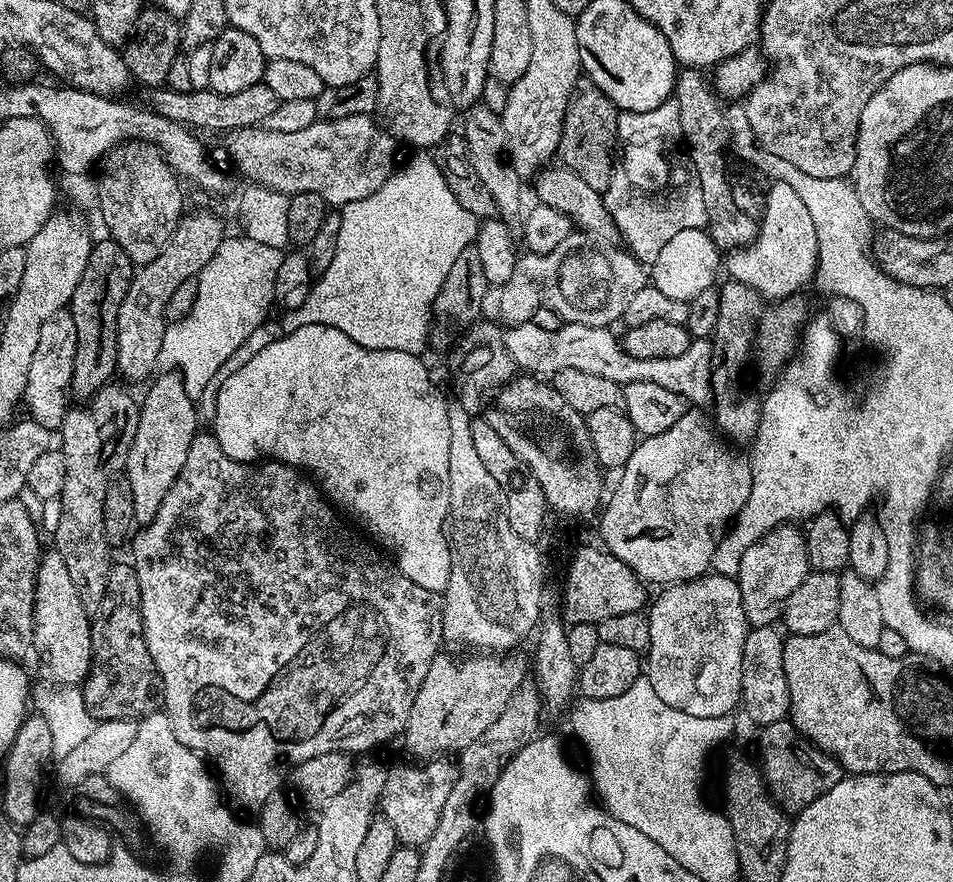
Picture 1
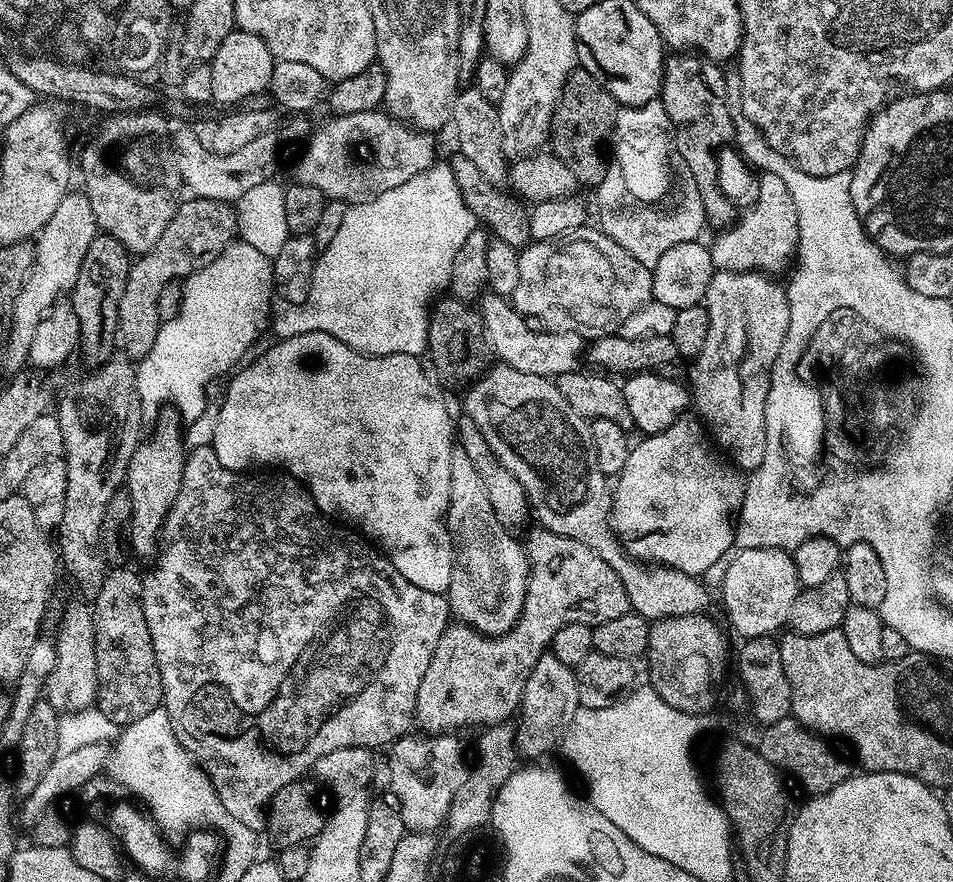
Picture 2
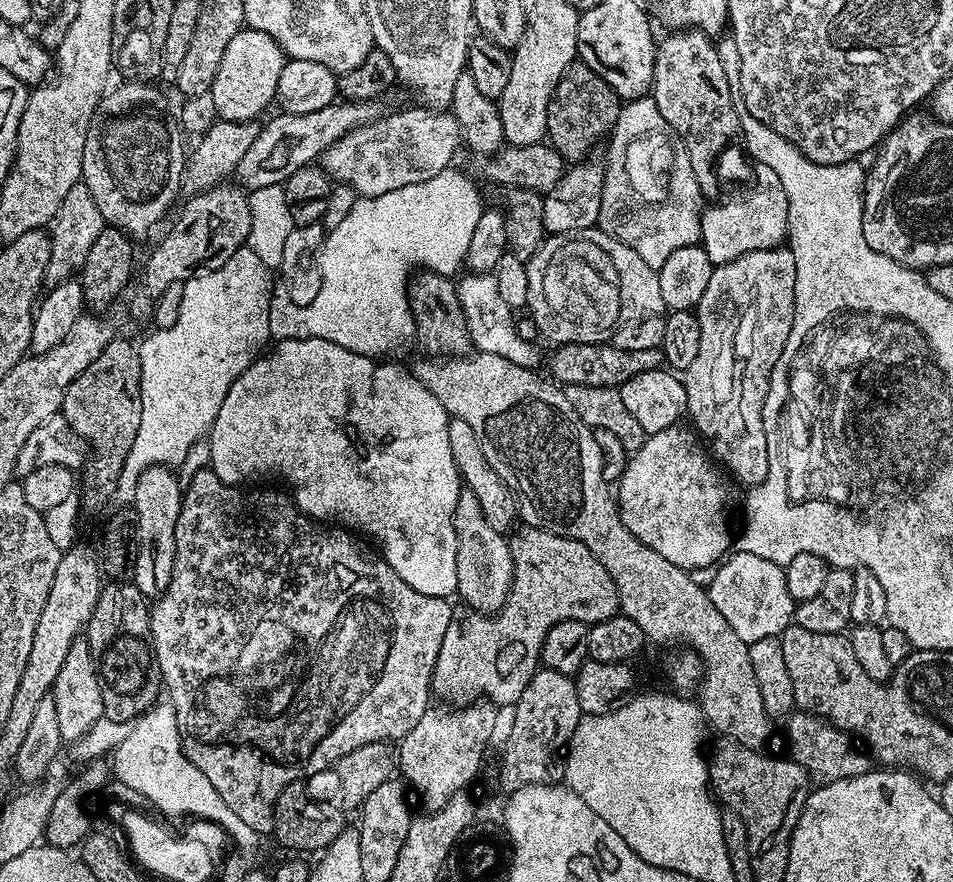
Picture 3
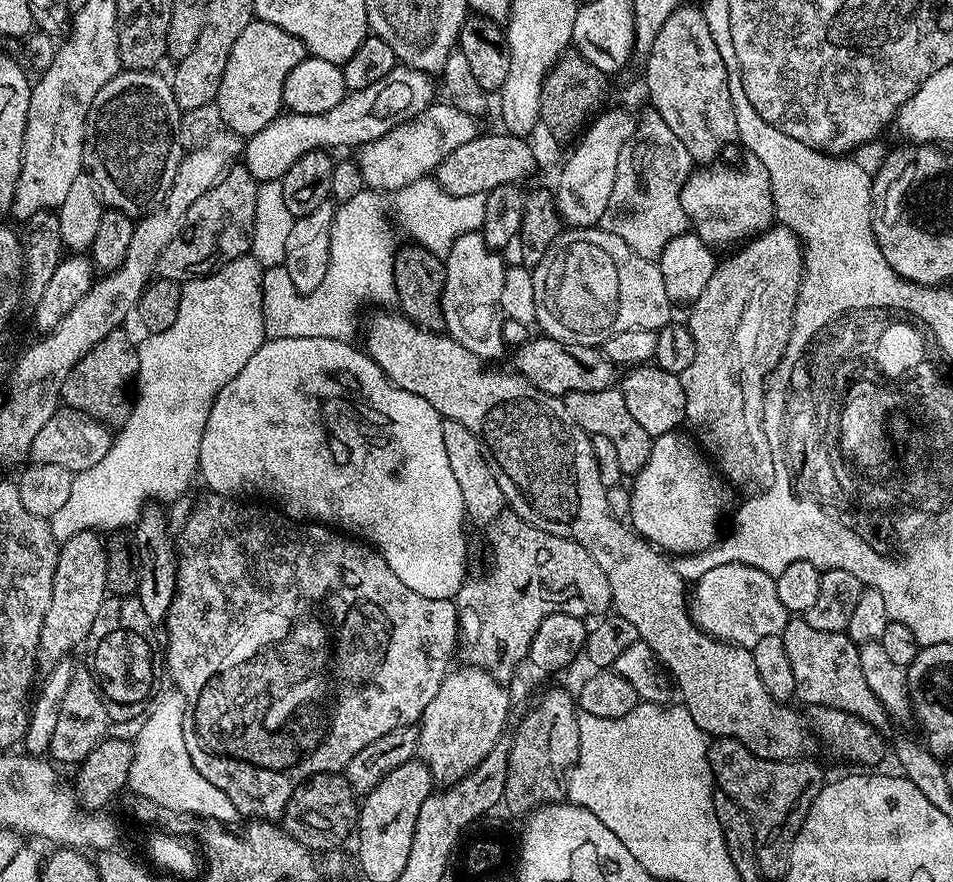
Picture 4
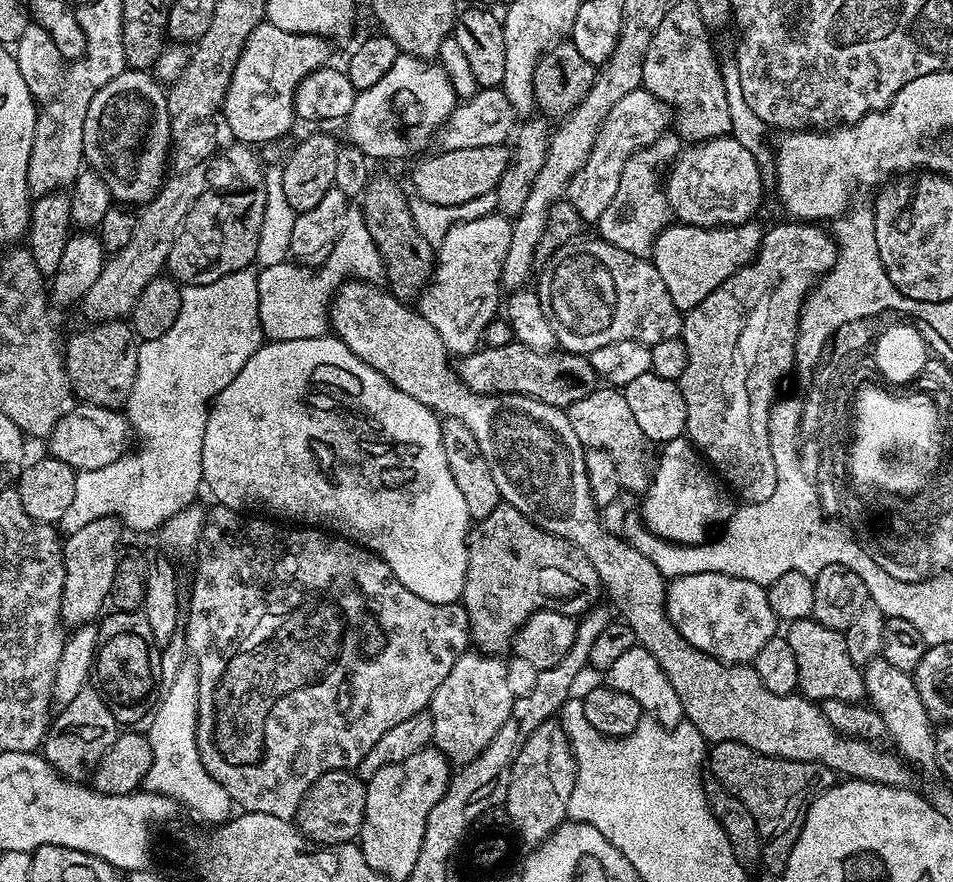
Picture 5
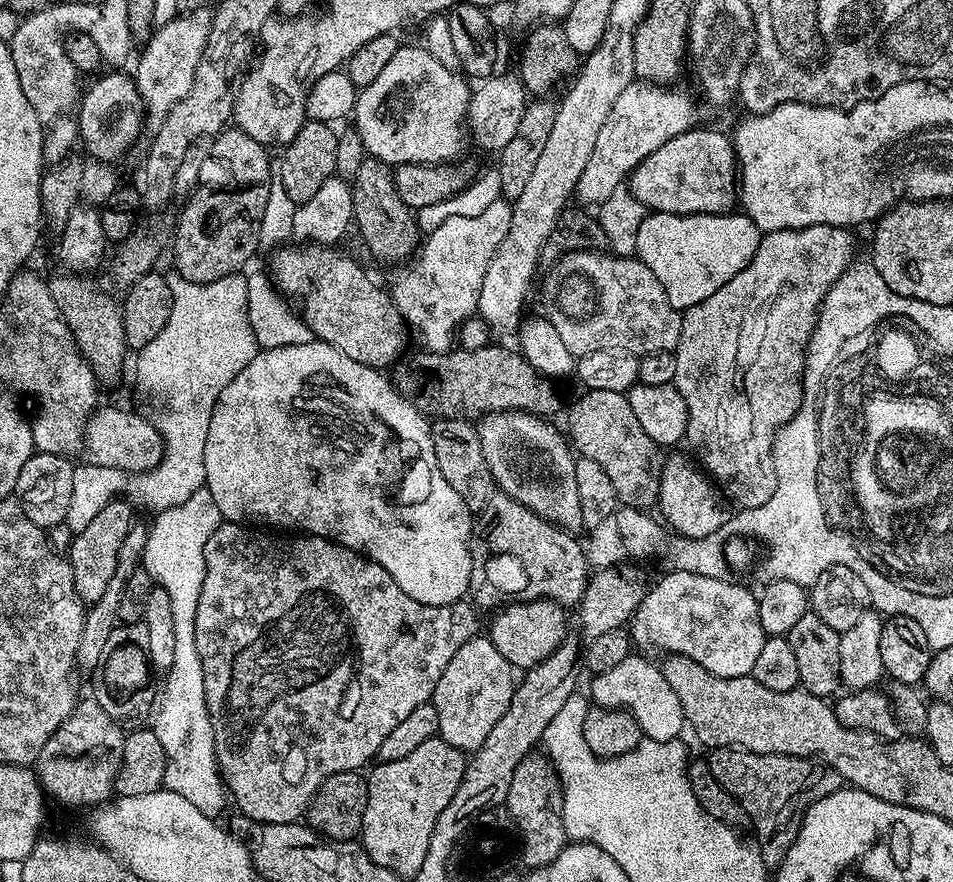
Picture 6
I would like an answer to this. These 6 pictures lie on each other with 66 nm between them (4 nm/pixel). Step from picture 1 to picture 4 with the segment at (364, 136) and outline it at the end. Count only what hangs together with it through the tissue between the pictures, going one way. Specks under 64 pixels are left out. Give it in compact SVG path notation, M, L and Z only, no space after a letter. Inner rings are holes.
M434 102L415 120L392 128L381 140L359 145L354 159L362 170L362 178L369 189L380 194L395 194L401 188L410 186L410 182L431 177L442 161L450 158L454 150L458 150L458 146L466 146L466 142L477 137L477 117L463 113L449 102L440 103Z

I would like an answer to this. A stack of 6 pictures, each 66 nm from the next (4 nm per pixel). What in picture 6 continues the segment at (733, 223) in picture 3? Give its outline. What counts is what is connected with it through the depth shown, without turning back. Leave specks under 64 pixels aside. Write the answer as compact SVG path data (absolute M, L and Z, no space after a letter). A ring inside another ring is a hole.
M693 126L690 131L678 134L678 138L670 138L670 142L658 146L658 150L654 150L654 154L650 154L634 169L630 177L630 191L634 198L638 198L638 202L644 204L645 209L651 210L652 212L673 212L676 216L693 216L698 212L702 214L728 214L737 207L738 165L736 163L736 149L732 147L731 139L727 135L723 136L722 133L715 132L712 128L700 127Z

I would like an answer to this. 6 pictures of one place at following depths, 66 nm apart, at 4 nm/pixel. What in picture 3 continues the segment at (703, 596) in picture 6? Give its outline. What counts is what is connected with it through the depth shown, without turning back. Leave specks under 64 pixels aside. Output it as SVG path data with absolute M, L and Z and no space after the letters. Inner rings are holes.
M733 551L711 573L712 585L706 588L708 596L744 644L758 642L758 638L781 636L793 623L797 602L787 589L784 571L781 565L758 558L758 554Z

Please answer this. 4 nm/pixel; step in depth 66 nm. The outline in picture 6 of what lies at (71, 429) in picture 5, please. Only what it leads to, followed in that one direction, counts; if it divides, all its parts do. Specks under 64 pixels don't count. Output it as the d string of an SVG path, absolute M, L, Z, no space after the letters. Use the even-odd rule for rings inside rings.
M97 407L84 427L82 452L87 463L98 467L112 467L127 473L146 472L158 466L163 460L164 442L147 415L139 416L136 412L127 412L124 408Z

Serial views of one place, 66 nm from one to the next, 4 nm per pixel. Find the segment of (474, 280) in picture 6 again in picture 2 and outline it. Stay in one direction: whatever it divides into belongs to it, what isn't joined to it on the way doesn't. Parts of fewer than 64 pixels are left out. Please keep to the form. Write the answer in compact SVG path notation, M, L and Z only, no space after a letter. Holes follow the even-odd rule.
M495 294L481 295L478 311L484 323L484 337L488 340L491 355L499 363L508 364L514 370L522 370L522 374L538 374L549 378L577 371L579 364L576 363L582 360L586 352L586 340L578 333L551 330L535 333L529 329L525 317L505 297Z

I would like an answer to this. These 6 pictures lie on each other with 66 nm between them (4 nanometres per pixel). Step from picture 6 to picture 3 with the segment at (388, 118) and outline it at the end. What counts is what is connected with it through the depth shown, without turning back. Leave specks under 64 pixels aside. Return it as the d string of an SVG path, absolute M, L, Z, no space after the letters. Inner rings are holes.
M353 100L322 106L322 110L314 110L314 114L290 114L289 112L276 114L268 125L265 123L261 127L258 138L254 138L250 150L242 154L242 162L238 162L234 173L239 187L253 190L275 184L283 185L284 181L290 178L290 174L319 161L324 151L334 142L338 142L338 138L342 138L358 126L371 124L381 115L380 106L374 100Z

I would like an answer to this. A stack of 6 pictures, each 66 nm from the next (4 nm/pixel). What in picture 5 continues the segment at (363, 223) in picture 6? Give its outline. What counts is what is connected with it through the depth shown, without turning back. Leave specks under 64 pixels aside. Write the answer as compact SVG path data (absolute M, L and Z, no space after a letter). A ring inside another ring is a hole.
M373 174L364 187L364 195L359 197L358 207L364 214L366 230L370 230L370 238L374 238L380 256L384 259L384 276L389 284L387 287L392 295L408 302L412 295L413 299L431 281L432 273L436 270L436 252L433 241L427 240L422 230L414 226L410 196L405 192L394 177Z

